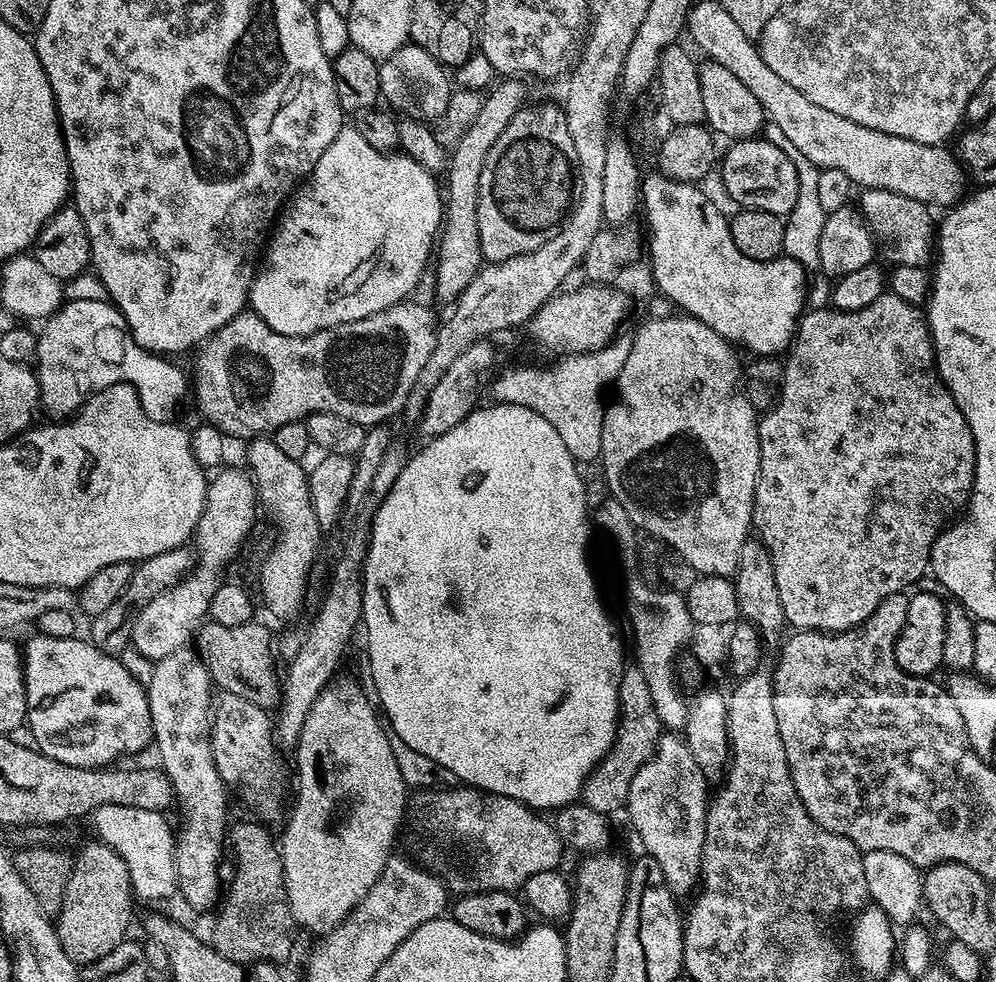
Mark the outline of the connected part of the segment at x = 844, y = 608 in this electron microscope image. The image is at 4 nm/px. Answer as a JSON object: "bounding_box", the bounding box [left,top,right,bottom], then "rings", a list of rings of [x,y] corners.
{"bounding_box":[752,290,976,632],"rings":[[[884,290],[857,312],[827,311],[808,310],[801,315],[794,339],[782,360],[782,383],[778,388],[778,399],[759,417],[760,469],[756,475],[752,503],[752,528],[768,552],[774,568],[774,586],[778,588],[778,598],[782,600],[785,621],[796,630],[845,632],[870,618],[870,614],[874,614],[886,597],[903,593],[907,584],[914,583],[926,572],[934,536],[928,533],[924,525],[920,507],[927,500],[940,500],[943,496],[956,496],[959,492],[964,494],[969,491],[976,469],[976,447],[962,410],[948,389],[940,383],[939,375],[930,370],[934,360],[932,337],[928,334],[925,317],[917,305],[902,302],[902,298],[895,296],[891,290]]]}

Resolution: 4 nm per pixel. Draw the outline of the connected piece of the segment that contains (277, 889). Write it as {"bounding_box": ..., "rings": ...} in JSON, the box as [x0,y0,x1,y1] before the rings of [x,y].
{"bounding_box":[210,820,294,966],"rings":[[[240,820],[235,824],[236,821],[230,828],[230,852],[236,855],[236,869],[232,872],[232,885],[229,888],[227,885],[226,895],[219,905],[220,917],[212,928],[210,943],[226,958],[235,960],[241,966],[248,966],[251,960],[283,961],[294,936],[294,921],[284,893],[284,867],[280,861],[280,849],[274,836],[272,840],[271,834],[262,825],[255,824],[252,820]]]}

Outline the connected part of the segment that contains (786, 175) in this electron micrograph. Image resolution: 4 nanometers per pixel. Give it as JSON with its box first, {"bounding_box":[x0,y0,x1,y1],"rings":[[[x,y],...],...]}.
{"bounding_box":[719,138,798,218],"rings":[[[749,138],[729,143],[724,157],[719,157],[720,180],[728,196],[741,209],[768,211],[784,218],[791,212],[798,196],[798,170],[782,150],[763,138]]]}

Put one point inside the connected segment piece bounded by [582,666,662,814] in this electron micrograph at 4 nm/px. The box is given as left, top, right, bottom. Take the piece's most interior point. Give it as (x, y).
(638, 729)

